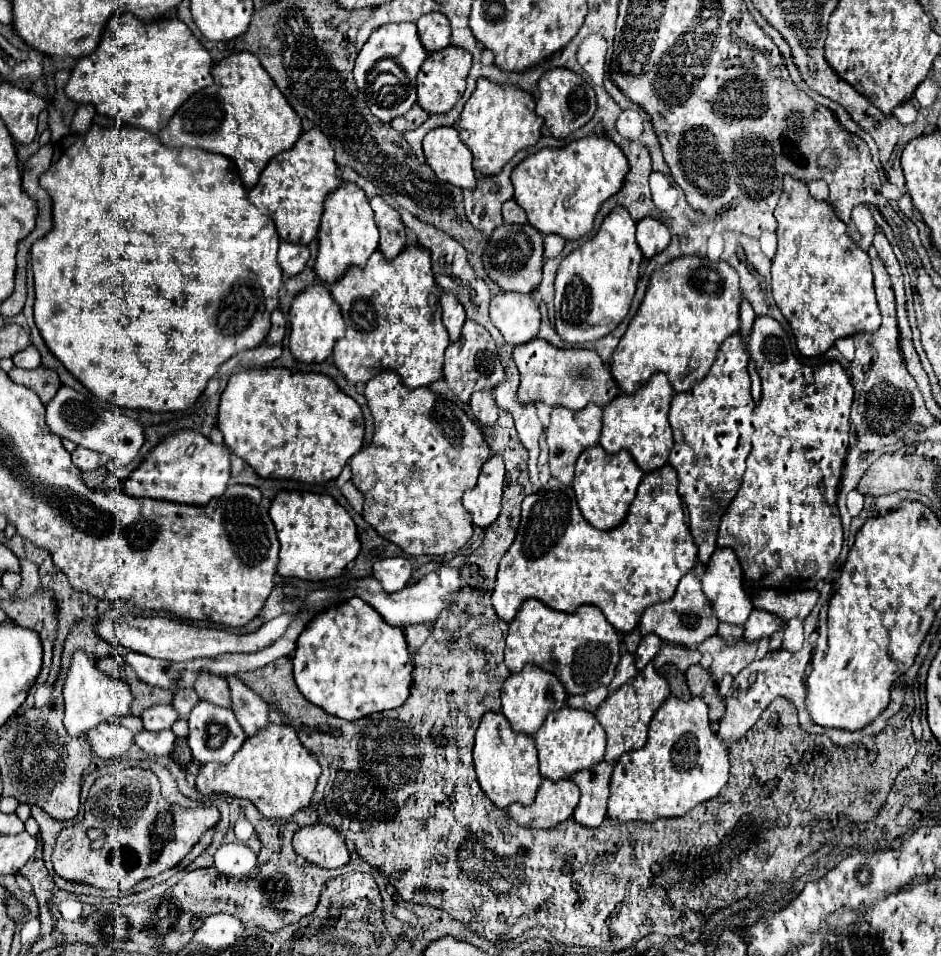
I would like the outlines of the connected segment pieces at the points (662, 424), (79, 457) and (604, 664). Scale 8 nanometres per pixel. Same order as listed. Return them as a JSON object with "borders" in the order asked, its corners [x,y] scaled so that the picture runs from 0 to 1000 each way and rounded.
{"borders":[[[[707,390],[694,392],[683,407],[675,409],[673,413],[656,413],[647,424],[641,426],[641,453],[639,453],[639,468],[645,474],[656,474],[666,470],[677,486],[688,495],[705,488],[709,484],[709,476],[715,468],[715,453],[709,440],[711,424],[717,409],[711,403]]],[[[82,468],[82,470],[75,474],[75,478],[78,478],[78,484],[80,484],[86,493],[99,493],[99,491],[103,491],[103,488],[107,486],[107,478],[105,478],[103,474],[90,470],[90,468]]],[[[562,627],[541,652],[537,696],[543,704],[552,704],[558,696],[571,696],[590,704],[605,727],[613,727],[649,714],[660,689],[658,677],[658,662],[643,650],[639,637],[632,633],[617,633],[611,641],[596,641]]]]}

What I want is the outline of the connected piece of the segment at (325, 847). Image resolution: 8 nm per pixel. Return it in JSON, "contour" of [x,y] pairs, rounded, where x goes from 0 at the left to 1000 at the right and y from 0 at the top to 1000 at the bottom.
{"contour":[[[343,859],[318,865],[311,873],[311,886],[318,896],[339,907],[356,909],[371,903],[371,890],[367,878],[356,865]]]}

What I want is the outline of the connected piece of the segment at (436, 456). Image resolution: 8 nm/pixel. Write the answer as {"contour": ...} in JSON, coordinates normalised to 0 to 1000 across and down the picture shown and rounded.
{"contour":[[[407,388],[407,390],[403,390],[401,394],[396,394],[396,396],[390,401],[390,405],[388,405],[388,417],[390,417],[390,424],[392,424],[392,428],[394,428],[394,432],[396,432],[396,438],[399,438],[396,463],[394,463],[392,468],[384,470],[379,476],[375,476],[373,482],[371,482],[371,488],[373,488],[373,495],[375,495],[373,503],[377,505],[377,509],[379,509],[379,512],[386,516],[386,520],[388,520],[388,524],[386,524],[386,537],[384,537],[386,543],[388,543],[405,562],[409,562],[411,566],[424,570],[424,572],[426,572],[430,578],[435,578],[435,581],[473,581],[473,578],[484,578],[484,576],[492,574],[492,572],[496,570],[496,566],[501,564],[501,560],[503,560],[503,545],[501,545],[498,537],[492,532],[490,520],[492,520],[492,516],[494,516],[496,512],[503,512],[503,509],[507,507],[507,499],[509,499],[509,495],[511,495],[511,488],[513,488],[513,484],[522,478],[522,470],[520,470],[520,465],[518,465],[518,461],[515,461],[513,451],[509,449],[509,445],[507,445],[505,440],[501,440],[501,438],[496,436],[496,432],[494,432],[486,422],[473,417],[473,415],[467,413],[467,411],[460,411],[460,409],[454,407],[454,405],[447,405],[447,407],[441,407],[441,409],[430,407],[430,403],[426,401],[426,394],[422,394],[422,390],[418,390],[418,388]]]}

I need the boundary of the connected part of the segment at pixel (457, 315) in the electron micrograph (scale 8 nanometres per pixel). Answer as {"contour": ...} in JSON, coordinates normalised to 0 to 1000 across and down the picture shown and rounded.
{"contour":[[[479,304],[469,306],[469,323],[471,323],[471,340],[477,346],[477,355],[486,357],[486,353],[490,350],[490,342],[496,334],[494,323],[492,323],[490,315],[486,313],[486,309]]]}

